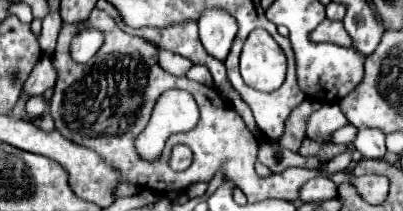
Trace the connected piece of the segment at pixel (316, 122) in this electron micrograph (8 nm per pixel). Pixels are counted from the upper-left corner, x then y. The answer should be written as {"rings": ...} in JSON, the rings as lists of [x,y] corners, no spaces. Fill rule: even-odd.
{"rings":[[[323,104],[317,112],[307,118],[307,136],[313,140],[327,140],[331,132],[347,126],[347,118],[337,104]]]}

